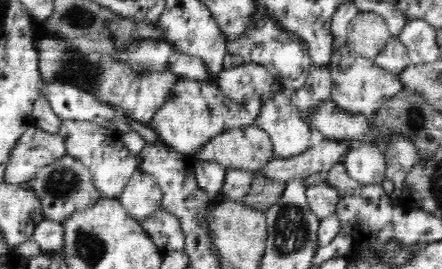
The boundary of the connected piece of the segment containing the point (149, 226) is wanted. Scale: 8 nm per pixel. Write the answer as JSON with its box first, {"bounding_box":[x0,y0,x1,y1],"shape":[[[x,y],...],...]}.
{"bounding_box":[141,209,185,253],"shape":[[[161,209],[149,218],[149,220],[142,221],[141,225],[160,253],[184,249],[185,235],[178,227],[178,222],[173,214]]]}

